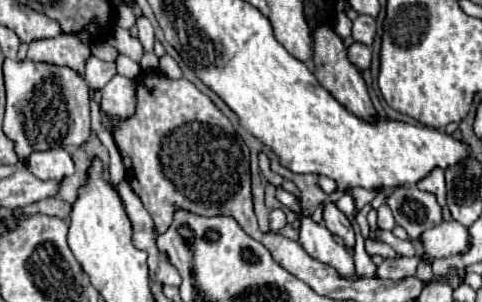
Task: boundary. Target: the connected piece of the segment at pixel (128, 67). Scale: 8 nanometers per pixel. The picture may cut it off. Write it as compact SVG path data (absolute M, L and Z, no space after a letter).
M118 56L116 58L116 70L118 70L118 74L122 74L126 78L136 78L142 72L140 64L134 62L134 60L130 60L128 56Z

